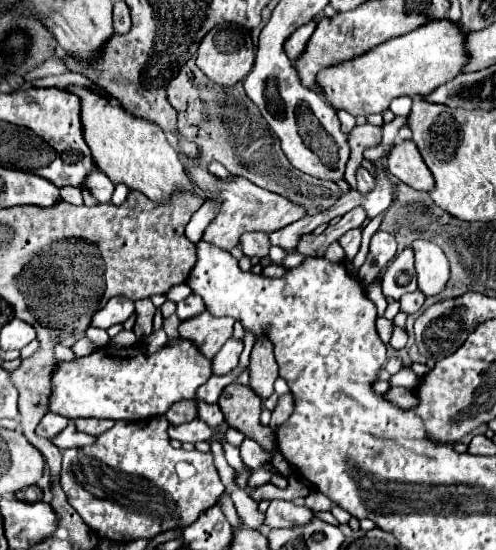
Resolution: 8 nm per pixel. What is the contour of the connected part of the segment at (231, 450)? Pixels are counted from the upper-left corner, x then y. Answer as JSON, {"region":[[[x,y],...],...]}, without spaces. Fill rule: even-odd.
{"region":[[[221,439],[221,445],[223,445],[223,449],[227,451],[227,463],[229,463],[233,469],[251,469],[251,467],[247,467],[247,465],[241,461],[237,447],[229,445],[225,439]]]}

